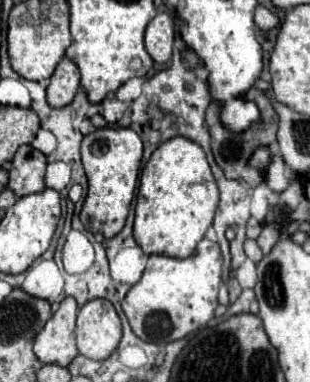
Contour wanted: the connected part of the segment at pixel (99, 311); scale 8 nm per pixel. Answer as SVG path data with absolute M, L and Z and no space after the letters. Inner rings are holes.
M88 301L78 311L76 345L80 355L104 361L122 339L120 317L110 301Z

